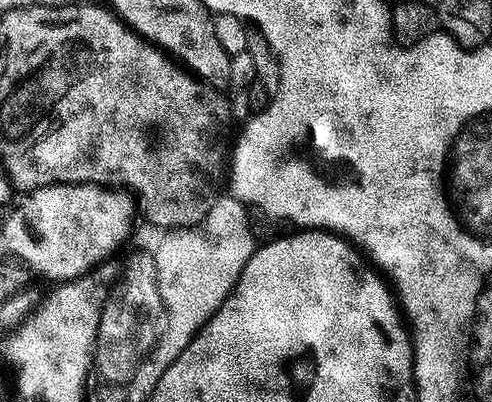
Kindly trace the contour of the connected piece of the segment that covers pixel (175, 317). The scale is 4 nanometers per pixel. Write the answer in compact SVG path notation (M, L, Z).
M231 195L217 196L205 214L195 224L165 232L154 247L155 257L170 259L170 273L174 267L174 293L170 295L170 355L175 360L203 327L220 309L220 304L232 292L244 264L258 248L248 226L249 210Z

